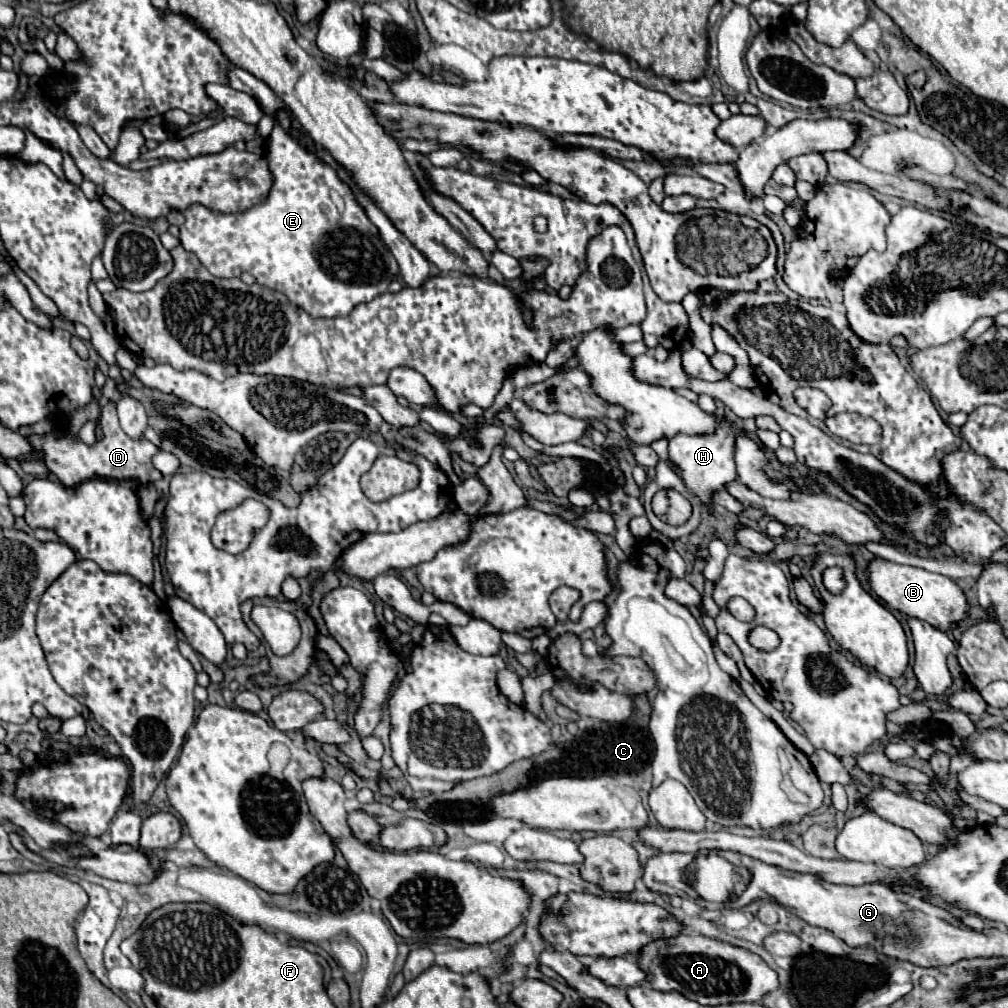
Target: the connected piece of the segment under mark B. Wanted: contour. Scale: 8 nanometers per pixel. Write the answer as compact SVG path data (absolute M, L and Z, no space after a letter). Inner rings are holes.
M873 560L869 564L869 580L871 588L877 592L881 600L885 600L891 608L907 614L909 618L923 620L931 624L933 628L939 630L953 630L959 620L965 620L969 616L969 602L963 594L963 590L947 576L927 572L923 568L915 566L903 566L903 564L893 564L887 560Z

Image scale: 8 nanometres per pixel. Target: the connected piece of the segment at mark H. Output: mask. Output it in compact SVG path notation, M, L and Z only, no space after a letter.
M717 418L717 428L713 434L697 434L697 436L677 434L669 440L669 458L679 466L687 488L691 488L693 494L705 504L711 502L711 492L723 490L727 482L737 478L735 436L737 436L737 428L723 418Z

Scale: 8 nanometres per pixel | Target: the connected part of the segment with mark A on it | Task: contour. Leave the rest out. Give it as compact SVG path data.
M679 934L669 940L655 940L637 958L655 990L677 990L687 998L715 1006L725 1002L759 1002L779 988L777 972L757 954L707 936Z

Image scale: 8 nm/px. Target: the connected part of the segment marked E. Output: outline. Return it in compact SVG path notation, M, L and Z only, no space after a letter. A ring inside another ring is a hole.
M279 124L273 126L265 156L273 172L273 188L267 202L239 214L219 214L203 206L191 206L185 212L187 220L181 226L181 246L193 252L213 276L239 278L243 272L249 272L257 278L257 284L283 292L291 304L305 310L311 318L347 316L357 304L387 292L391 280L399 274L399 266L377 234L377 228L353 198L351 188L337 178L337 172L319 162L313 152L301 148ZM333 190L341 196L341 204L337 204L331 194Z

